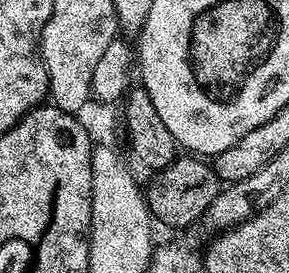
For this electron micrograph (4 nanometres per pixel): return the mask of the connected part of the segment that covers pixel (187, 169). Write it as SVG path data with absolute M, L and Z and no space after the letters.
M180 156L164 170L154 171L150 178L151 183L145 186L145 197L147 207L151 209L151 217L158 225L160 222L175 230L183 230L193 225L199 217L202 219L213 200L217 200L221 189L219 173L214 165L199 156Z

